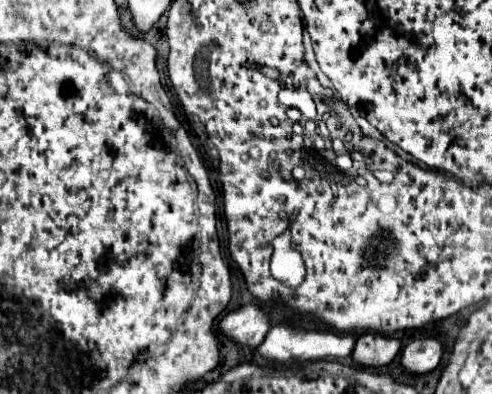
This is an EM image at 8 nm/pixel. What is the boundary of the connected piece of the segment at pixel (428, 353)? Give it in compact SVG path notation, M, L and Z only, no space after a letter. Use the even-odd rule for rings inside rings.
M415 339L401 353L401 367L411 375L431 373L441 359L441 343L437 339Z

